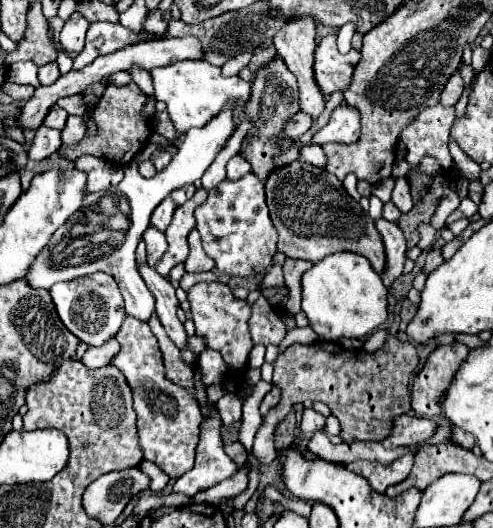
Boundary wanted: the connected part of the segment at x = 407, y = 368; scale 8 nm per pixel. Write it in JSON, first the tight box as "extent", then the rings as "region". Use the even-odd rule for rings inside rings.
{"extent":[254,335,418,465],"region":[[[388,335],[384,345],[374,351],[374,353],[366,353],[364,349],[358,351],[344,351],[338,343],[328,343],[328,341],[320,341],[320,345],[292,345],[288,347],[274,363],[274,379],[272,383],[280,389],[280,401],[276,407],[272,407],[258,433],[254,439],[254,457],[258,459],[260,465],[270,465],[276,459],[276,447],[274,447],[274,431],[276,425],[280,421],[284,421],[284,417],[288,415],[290,407],[294,407],[296,403],[304,403],[306,399],[310,401],[322,401],[330,407],[332,415],[340,421],[340,437],[344,443],[352,443],[352,441],[376,441],[382,443],[390,433],[392,433],[392,425],[394,419],[398,415],[404,415],[410,411],[410,393],[408,393],[408,383],[410,383],[410,375],[418,365],[418,355],[416,355],[416,347],[400,341],[394,335]]]}

